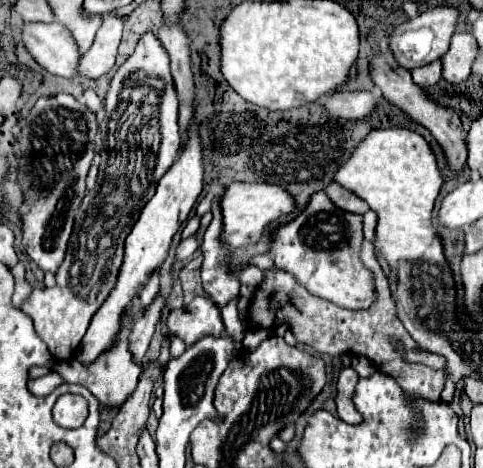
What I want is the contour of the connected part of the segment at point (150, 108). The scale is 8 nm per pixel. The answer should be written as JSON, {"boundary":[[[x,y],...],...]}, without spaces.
{"boundary":[[[147,31],[143,39],[139,39],[135,51],[129,55],[129,59],[117,69],[117,73],[111,79],[107,97],[105,97],[105,119],[99,125],[99,155],[101,155],[101,167],[99,167],[99,179],[93,191],[83,199],[77,217],[75,227],[69,239],[67,255],[57,271],[57,285],[55,287],[35,287],[31,293],[31,299],[23,305],[23,311],[33,319],[37,335],[47,341],[51,355],[57,357],[69,357],[79,347],[91,317],[97,313],[97,309],[103,305],[103,301],[113,291],[119,267],[123,263],[123,247],[125,237],[129,235],[131,227],[137,223],[141,209],[145,203],[155,195],[155,187],[159,179],[165,175],[165,171],[173,165],[181,139],[179,139],[179,125],[177,125],[177,109],[179,99],[175,93],[175,83],[169,69],[169,55],[155,33]]]}

